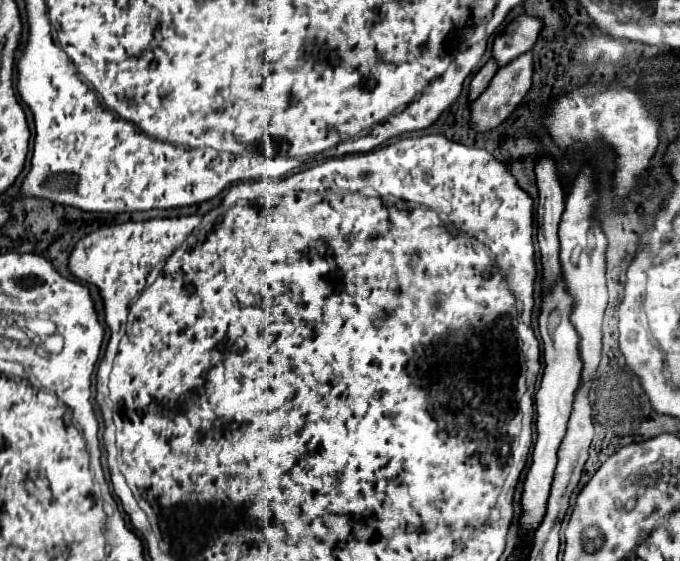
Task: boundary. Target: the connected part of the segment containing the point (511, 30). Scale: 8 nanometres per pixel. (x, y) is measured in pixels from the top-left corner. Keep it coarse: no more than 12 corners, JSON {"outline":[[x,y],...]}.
{"outline":[[518,15],[494,37],[500,67],[534,47],[542,19]]}

